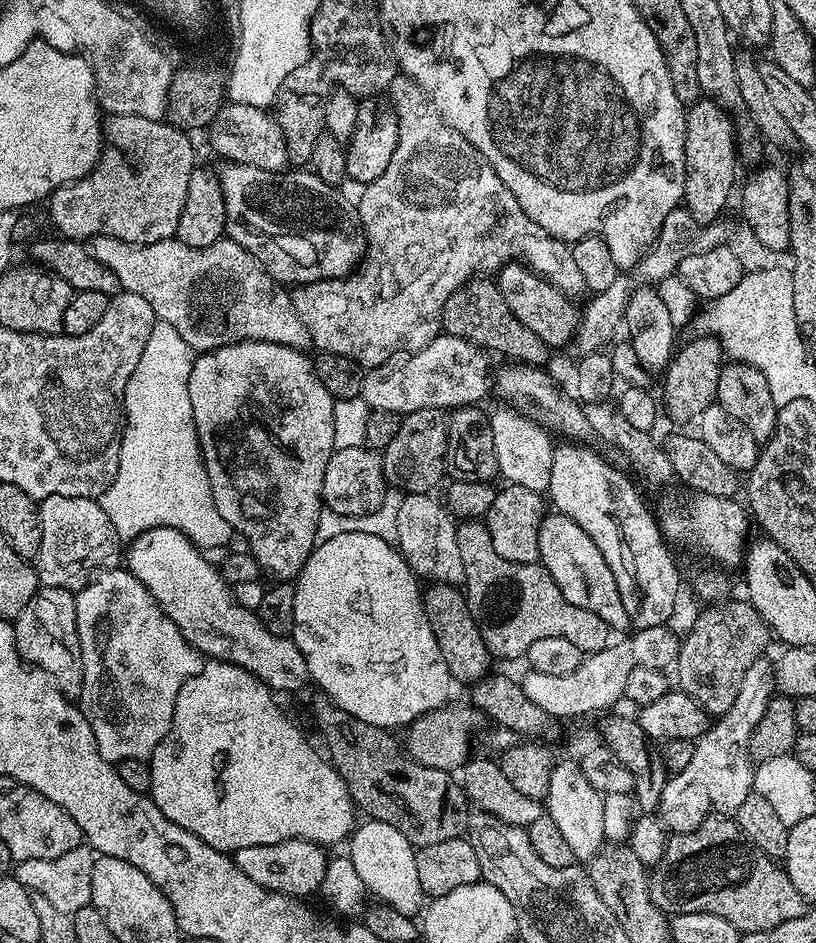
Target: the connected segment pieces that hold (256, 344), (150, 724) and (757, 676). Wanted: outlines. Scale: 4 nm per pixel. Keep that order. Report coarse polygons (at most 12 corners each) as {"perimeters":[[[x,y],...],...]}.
{"perimeters":[[[199,353],[218,514],[292,582],[318,541],[334,401],[313,357]],[[127,567],[75,597],[78,707],[148,760],[205,657]],[[754,662],[734,704],[669,775],[669,833],[735,814],[753,795],[750,734],[776,687]]]}

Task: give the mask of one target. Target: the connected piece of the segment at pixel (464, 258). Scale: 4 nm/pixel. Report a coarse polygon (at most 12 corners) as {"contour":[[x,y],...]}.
{"contour":[[409,76],[361,191],[362,267],[293,287],[365,369],[441,335],[446,298],[522,263],[588,292]]}

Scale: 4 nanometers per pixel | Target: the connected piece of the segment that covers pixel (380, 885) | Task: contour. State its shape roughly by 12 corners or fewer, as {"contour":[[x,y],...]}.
{"contour":[[369,819],[346,848],[379,903],[415,917],[426,904],[417,849]]}

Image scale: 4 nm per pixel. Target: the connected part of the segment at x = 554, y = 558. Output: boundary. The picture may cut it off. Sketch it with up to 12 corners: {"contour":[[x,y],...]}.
{"contour":[[552,510],[539,563],[562,598],[629,627],[614,570],[594,538]]}

